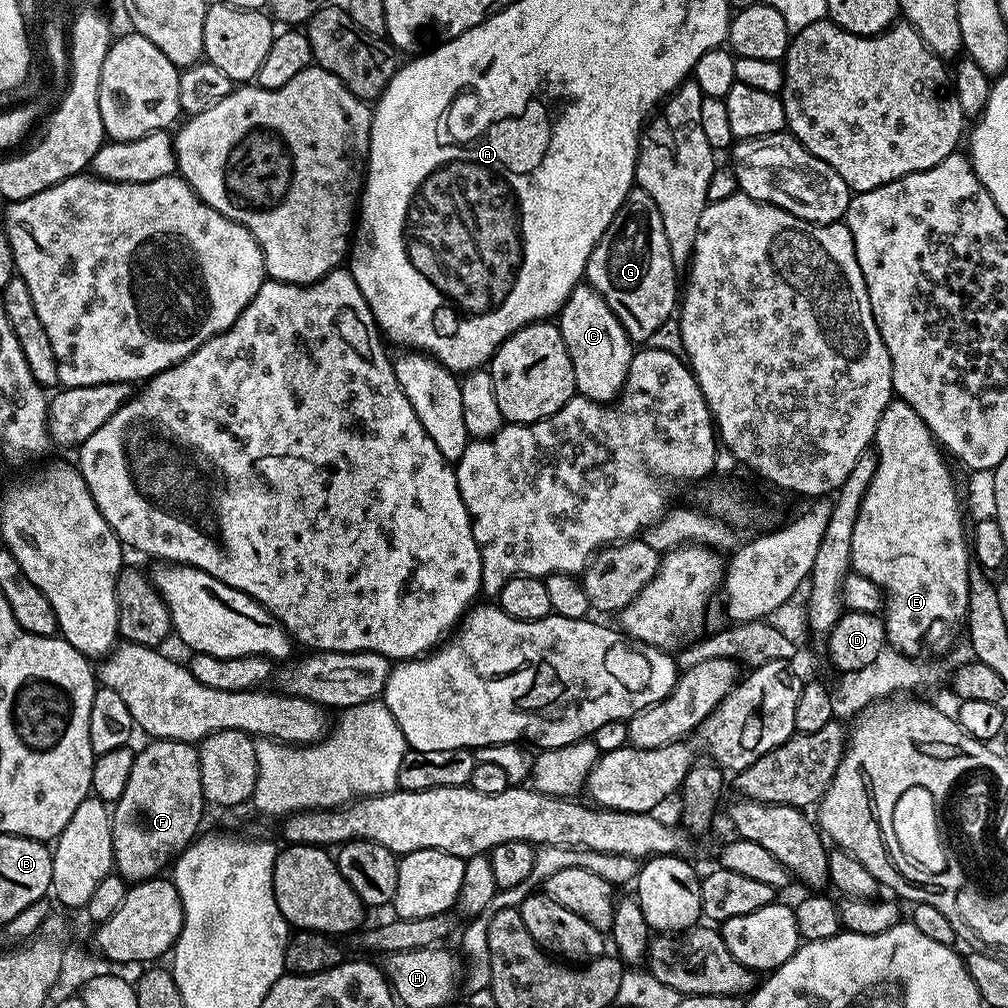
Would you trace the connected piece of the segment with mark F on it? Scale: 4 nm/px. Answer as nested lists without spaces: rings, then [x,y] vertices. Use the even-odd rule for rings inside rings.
[[[157,740],[148,742],[144,749],[135,753],[126,790],[114,803],[112,814],[112,862],[115,871],[125,881],[139,882],[161,875],[176,857],[197,839],[196,831],[204,820],[206,801],[203,796],[198,751],[187,740]]]

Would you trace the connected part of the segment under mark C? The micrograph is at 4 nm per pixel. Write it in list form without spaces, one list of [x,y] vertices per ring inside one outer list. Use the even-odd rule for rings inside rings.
[[[580,282],[560,307],[558,327],[574,366],[577,393],[599,404],[613,403],[624,390],[634,351],[634,342],[626,334],[622,322],[618,322],[603,296],[594,291],[591,284]]]

